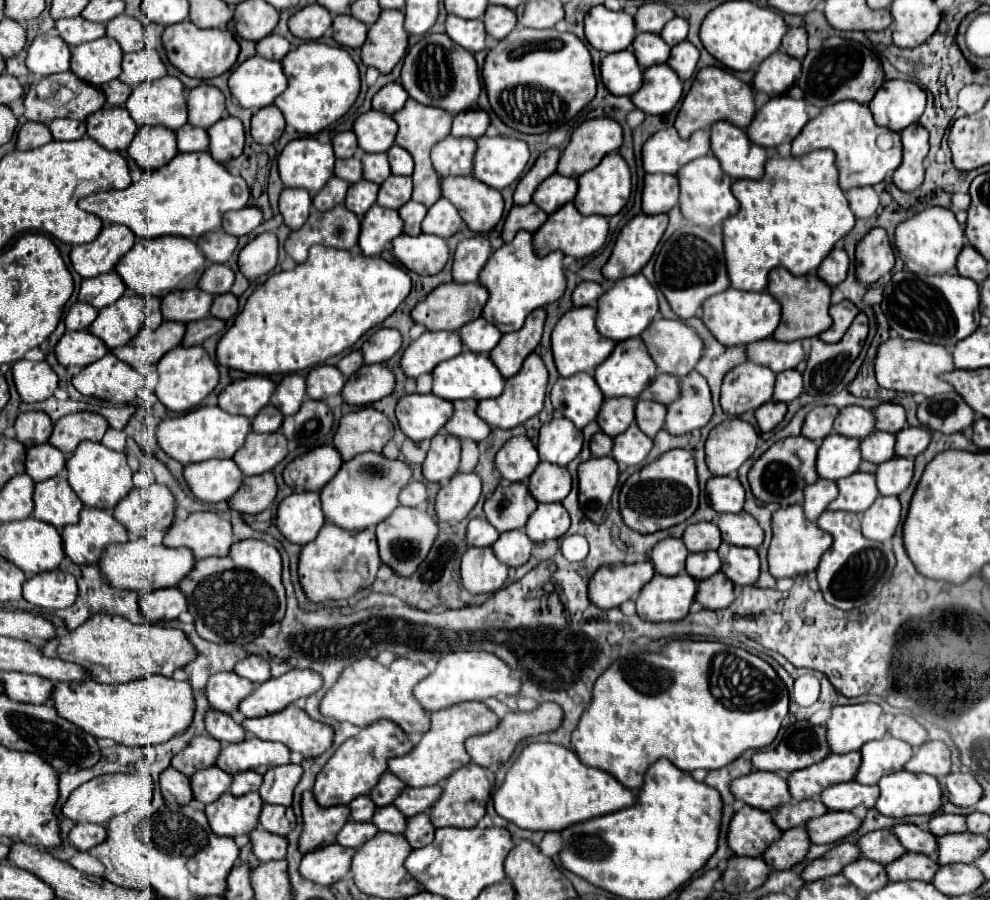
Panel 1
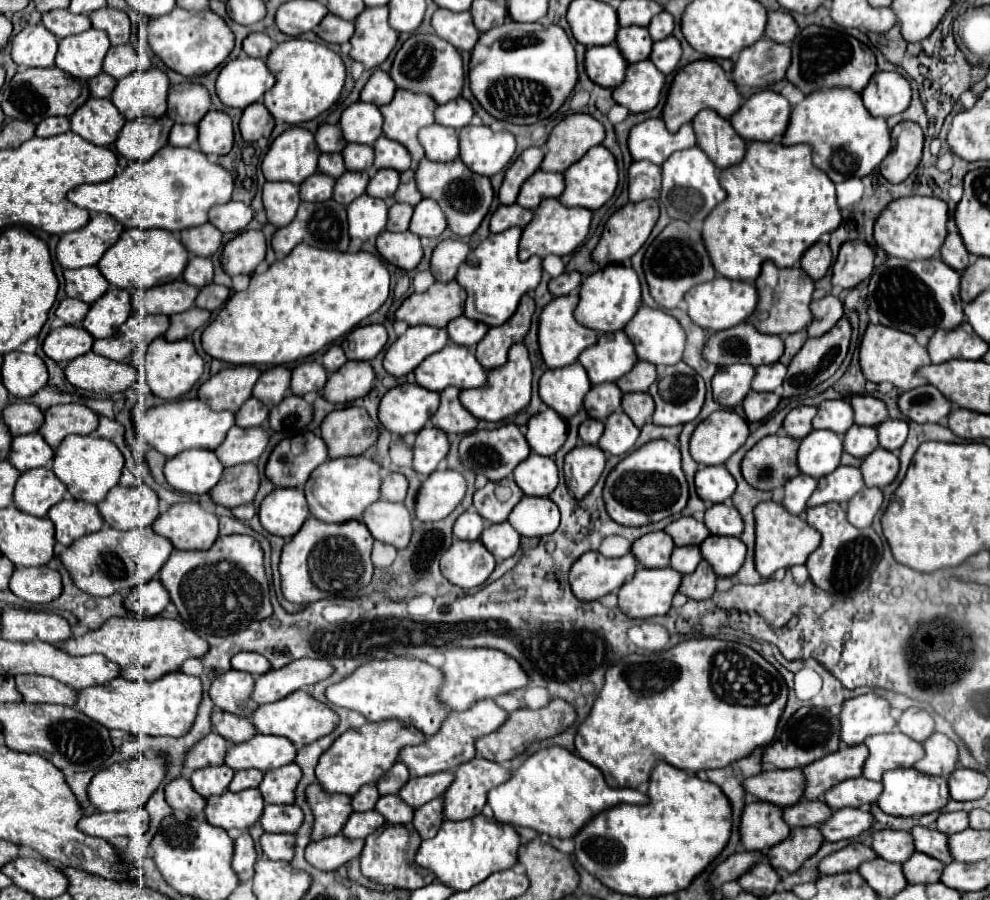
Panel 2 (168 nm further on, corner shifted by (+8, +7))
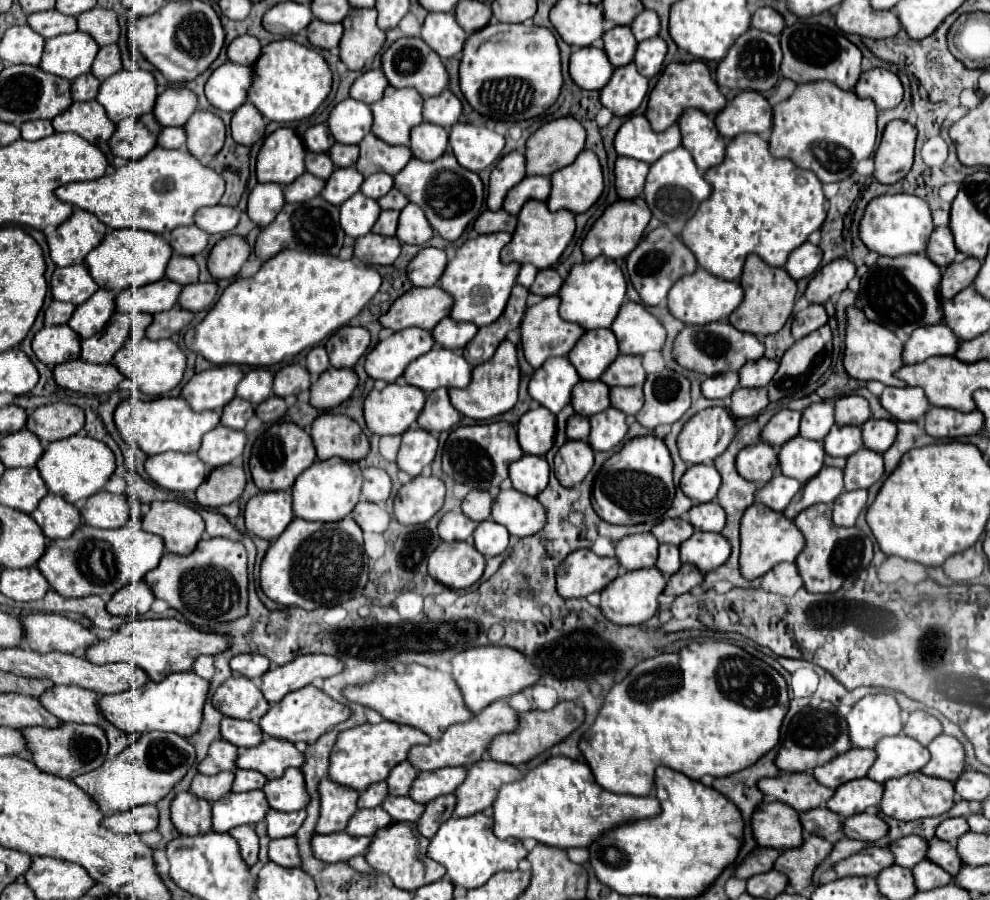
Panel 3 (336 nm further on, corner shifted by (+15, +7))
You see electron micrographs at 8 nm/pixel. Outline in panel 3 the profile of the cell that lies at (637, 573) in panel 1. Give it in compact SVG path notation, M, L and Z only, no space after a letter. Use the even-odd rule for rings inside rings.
M576 550L558 566L556 588L562 598L584 598L606 588L618 572L616 558L600 558L592 550Z

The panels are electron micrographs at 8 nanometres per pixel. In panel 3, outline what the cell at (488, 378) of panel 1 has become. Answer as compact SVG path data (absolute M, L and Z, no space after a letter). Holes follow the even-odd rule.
M434 348L428 354L420 356L412 362L404 378L410 386L416 386L424 392L432 392L436 388L464 388L470 382L472 366L464 360L464 356L454 350Z

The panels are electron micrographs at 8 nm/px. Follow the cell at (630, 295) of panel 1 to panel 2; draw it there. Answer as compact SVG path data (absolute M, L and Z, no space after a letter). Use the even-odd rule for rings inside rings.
M615 264L607 266L591 276L587 276L579 290L579 304L575 308L575 318L597 332L617 332L627 326L627 322L637 314L641 306L641 282L631 266Z

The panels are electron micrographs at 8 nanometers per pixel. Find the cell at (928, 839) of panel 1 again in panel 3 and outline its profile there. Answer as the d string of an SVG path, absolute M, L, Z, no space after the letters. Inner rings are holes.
M932 838L928 842L928 860L932 860L938 866L942 866L954 878L960 872L960 866L964 866L962 858L956 852L956 846L948 844L944 840L938 840L938 838Z

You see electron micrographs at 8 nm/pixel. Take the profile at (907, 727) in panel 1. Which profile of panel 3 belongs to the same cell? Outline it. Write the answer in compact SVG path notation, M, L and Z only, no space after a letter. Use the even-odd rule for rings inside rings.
M916 710L906 720L904 732L910 738L918 740L922 746L928 746L938 734L942 734L942 724L934 716L930 716L930 714L922 712L922 710Z

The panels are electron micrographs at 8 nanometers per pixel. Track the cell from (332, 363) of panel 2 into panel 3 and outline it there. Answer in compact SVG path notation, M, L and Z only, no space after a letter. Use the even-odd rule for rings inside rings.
M316 346L316 348L312 348L308 352L308 356L306 356L306 368L312 374L312 378L318 378L328 366L330 366L328 354L326 354L326 350L322 346Z

